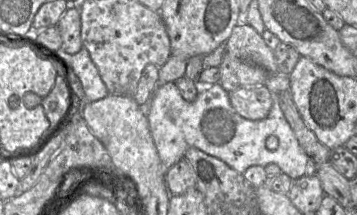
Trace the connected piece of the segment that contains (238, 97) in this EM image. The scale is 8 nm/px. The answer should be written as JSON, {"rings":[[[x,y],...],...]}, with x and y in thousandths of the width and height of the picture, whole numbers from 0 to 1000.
{"rings":[[[742,395],[669,409],[641,428],[641,465],[655,512],[697,558],[745,549],[765,488],[756,423]]]}

